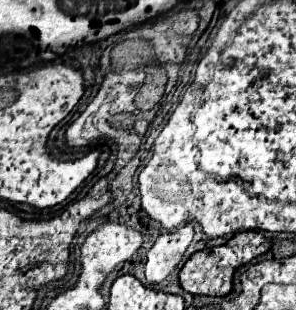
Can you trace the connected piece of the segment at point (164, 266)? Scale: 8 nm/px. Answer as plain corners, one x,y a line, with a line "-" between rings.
185,223
175,231
163,233
147,251
147,263
145,263
147,283
153,283
153,285
161,283
179,265
191,239
193,239
191,223

